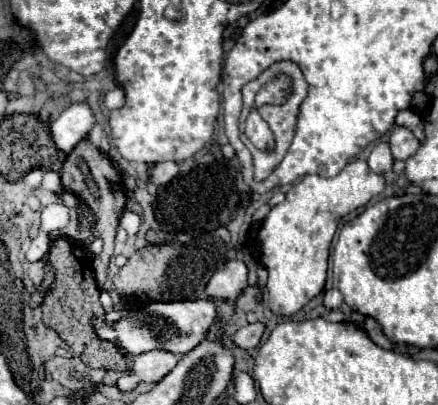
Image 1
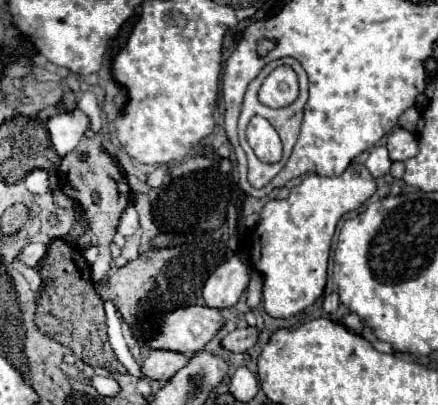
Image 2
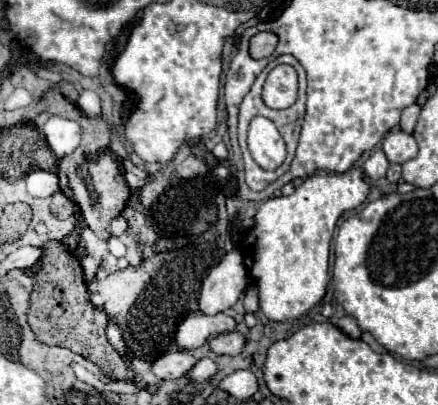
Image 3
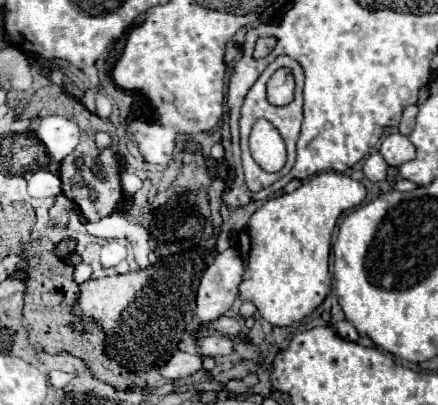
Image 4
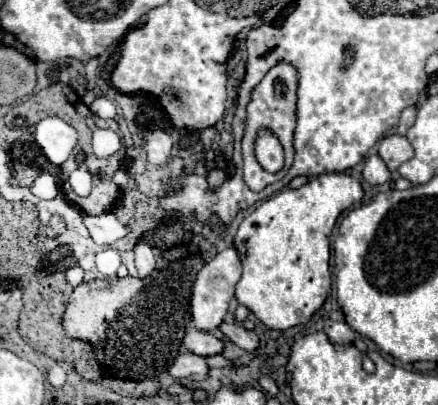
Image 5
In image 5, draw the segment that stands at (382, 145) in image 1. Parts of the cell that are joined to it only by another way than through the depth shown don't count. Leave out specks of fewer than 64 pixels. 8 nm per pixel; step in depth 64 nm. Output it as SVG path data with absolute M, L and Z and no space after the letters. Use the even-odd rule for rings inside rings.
M372 154L366 162L364 162L364 172L362 172L364 180L372 186L384 184L390 180L390 172L386 168L386 164L382 162L382 158L378 154Z

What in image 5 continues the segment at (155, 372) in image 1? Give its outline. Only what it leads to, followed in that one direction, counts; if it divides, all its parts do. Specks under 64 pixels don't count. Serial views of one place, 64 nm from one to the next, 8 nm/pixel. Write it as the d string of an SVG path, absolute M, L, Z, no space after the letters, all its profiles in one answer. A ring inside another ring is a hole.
M182 354L174 360L174 364L170 366L170 374L174 378L180 378L180 380L204 380L208 376L208 364L206 364L206 358L204 356L196 356L196 354Z

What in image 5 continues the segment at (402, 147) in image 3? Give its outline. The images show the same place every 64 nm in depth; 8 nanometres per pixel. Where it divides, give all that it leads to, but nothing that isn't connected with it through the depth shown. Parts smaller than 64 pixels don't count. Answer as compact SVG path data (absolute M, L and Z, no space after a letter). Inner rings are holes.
M392 134L392 136L386 136L386 138L380 142L378 154L380 154L380 158L386 162L386 166L394 172L394 170L398 170L400 164L408 162L408 160L414 156L414 148L412 148L412 144L408 142L406 136Z

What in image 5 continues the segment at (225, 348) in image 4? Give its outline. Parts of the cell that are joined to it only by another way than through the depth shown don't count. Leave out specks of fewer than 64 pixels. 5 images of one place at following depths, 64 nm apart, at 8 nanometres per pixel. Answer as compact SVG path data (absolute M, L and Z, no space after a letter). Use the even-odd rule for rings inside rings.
M188 328L184 338L182 338L182 346L192 352L192 354L200 354L200 356L214 356L220 354L224 350L224 344L220 338L216 338L210 332L200 332L196 328Z

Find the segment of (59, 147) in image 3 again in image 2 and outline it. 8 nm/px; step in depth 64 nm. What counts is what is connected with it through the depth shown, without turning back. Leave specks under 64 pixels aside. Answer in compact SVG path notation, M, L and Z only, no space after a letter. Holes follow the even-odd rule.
M78 108L72 112L62 112L58 116L52 116L46 122L46 128L50 134L50 142L54 150L58 152L58 156L70 154L78 146L88 126L90 126L88 116Z

